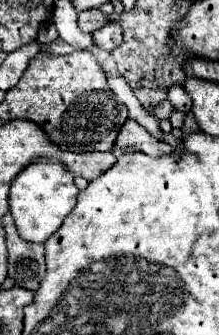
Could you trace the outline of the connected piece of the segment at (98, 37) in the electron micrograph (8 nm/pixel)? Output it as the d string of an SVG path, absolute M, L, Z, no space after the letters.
M111 19L107 25L103 25L103 29L97 29L93 33L95 45L105 49L105 51L113 51L115 47L119 47L121 37L123 37L123 29L115 19Z

